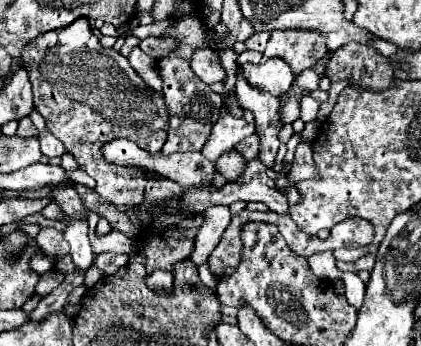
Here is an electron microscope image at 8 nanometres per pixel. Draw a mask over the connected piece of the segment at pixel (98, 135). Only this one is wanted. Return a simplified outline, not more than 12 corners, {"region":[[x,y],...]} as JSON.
{"region":[[87,18],[23,48],[35,110],[119,210],[145,170],[107,164],[127,138],[159,152],[163,96]]}

